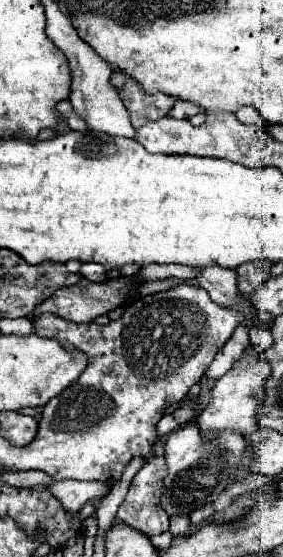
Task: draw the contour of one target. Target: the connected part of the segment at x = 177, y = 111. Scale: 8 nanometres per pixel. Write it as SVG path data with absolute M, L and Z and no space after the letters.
M176 101L174 107L170 109L168 117L172 117L172 119L190 119L192 115L202 113L202 111L204 111L204 109L198 109L198 105L194 105L194 103L190 103L190 101Z

